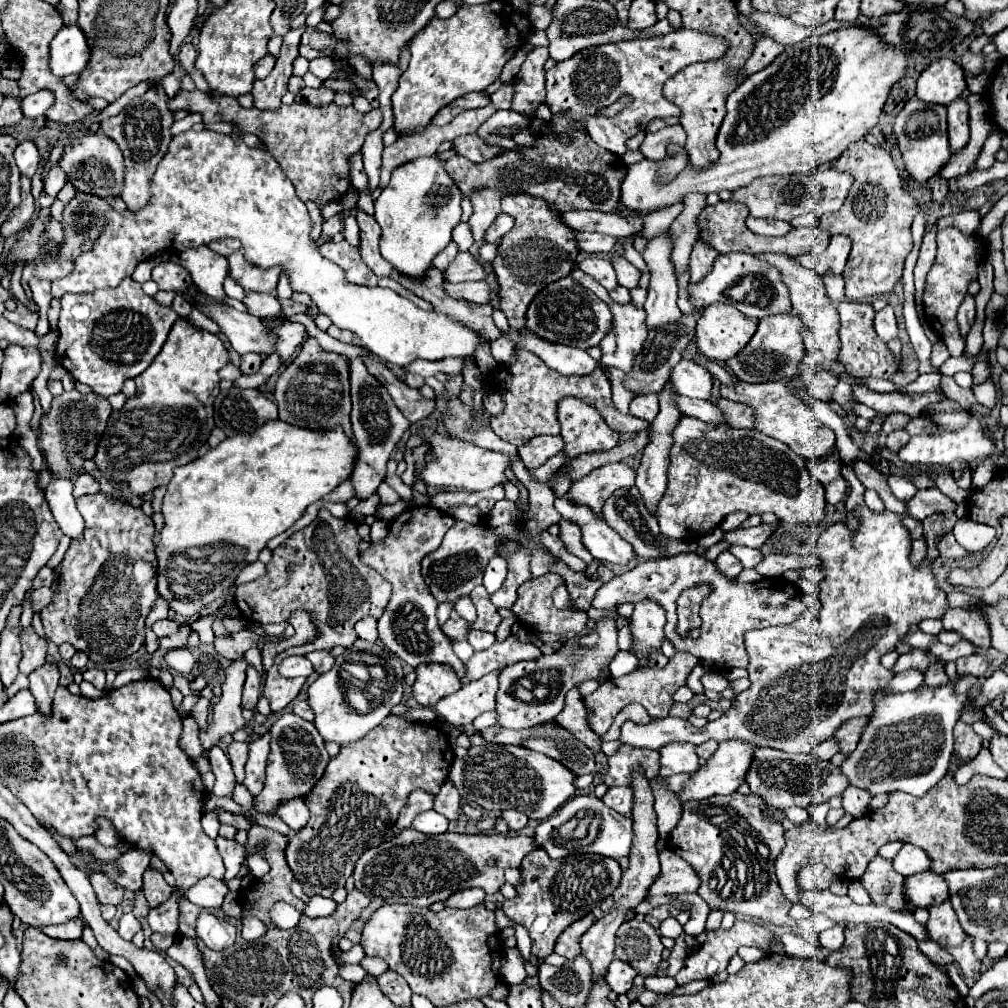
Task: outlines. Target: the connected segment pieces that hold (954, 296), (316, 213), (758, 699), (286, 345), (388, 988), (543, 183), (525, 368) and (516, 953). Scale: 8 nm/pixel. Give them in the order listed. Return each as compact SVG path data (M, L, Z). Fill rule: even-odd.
M946 227L938 231L936 239L938 239L938 255L926 275L926 289L922 295L924 315L926 315L928 325L940 335L940 339L948 347L950 355L959 357L964 352L965 339L960 335L956 311L964 299L968 283L978 275L978 261L982 261L982 257L986 255L986 247L980 237L964 235L956 227Z
M308 201L306 203L306 206L313 222L313 227L310 233L310 237L312 237L312 239L314 240L318 240L321 235L322 224L324 222L324 218L321 214L320 209L314 202Z
M842 467L842 477L850 483L850 493L846 497L846 513L858 519L858 529L852 531L846 521L832 523L826 531L814 537L816 551L822 559L820 569L824 581L820 583L822 609L818 613L804 611L800 619L788 625L776 625L768 629L748 631L746 651L748 651L748 679L752 681L750 689L742 691L732 707L716 721L710 721L706 727L696 729L686 719L652 719L646 725L626 721L620 731L620 743L638 747L638 749L660 749L672 741L686 743L706 743L706 741L730 741L742 739L760 747L772 747L786 753L814 753L814 749L826 739L834 737L842 723L852 717L872 715L872 695L876 689L886 687L892 679L890 671L882 667L880 657L894 651L898 639L906 635L926 617L940 619L948 609L946 593L938 589L934 575L930 571L930 561L924 561L920 567L912 567L908 561L910 555L910 533L904 529L896 513L882 511L876 513L864 505L860 487L852 467Z
M284 323L278 329L280 341L276 347L276 353L282 357L282 361L286 361L290 355L294 355L296 347L306 339L306 327L302 323Z
M388 969L384 971L382 975L376 977L378 981L378 987L380 991L384 991L384 995L394 1003L394 1005L410 1005L410 997L412 997L412 991L406 983L404 977L400 977L396 971Z
M556 113L548 135L538 135L534 147L518 147L504 149L496 159L488 159L484 163L472 163L462 155L454 155L448 159L446 169L460 187L464 195L470 195L484 187L496 187L502 195L528 193L532 197L544 199L554 211L570 211L570 209L596 209L596 211L614 211L620 205L620 185L626 177L626 163L612 155L610 151L598 147L588 131L576 131L572 125L584 125L582 121L574 121L568 113ZM554 133L570 135L570 143L560 143Z
M516 351L518 361L510 367L510 375L504 377L496 377L490 379L490 383L494 383L500 391L500 395L506 401L506 411L502 413L502 417L498 419L490 419L492 431L514 445L522 445L528 439L532 439L534 435L558 435L560 433L560 425L558 425L558 417L556 417L556 403L558 399L572 395L572 397L580 397L586 403L594 405L600 415L604 417L604 421L620 431L620 433L640 433L646 431L650 427L650 423L644 423L642 419L636 419L632 415L622 415L610 397L610 381L604 375L604 371L600 367L596 367L596 371L592 371L592 375L558 375L558 371L552 371L548 365L544 365L536 355L528 353L528 351Z
M518 947L512 949L504 949L502 955L502 969L500 969L504 981L508 985L518 985L526 979L526 969L524 969L524 959Z

